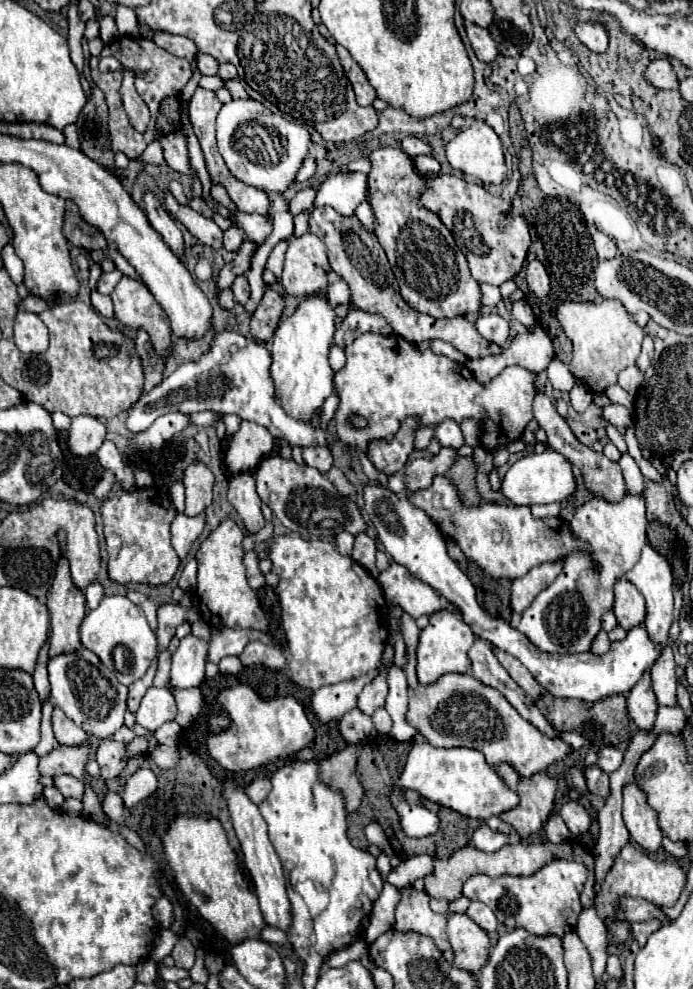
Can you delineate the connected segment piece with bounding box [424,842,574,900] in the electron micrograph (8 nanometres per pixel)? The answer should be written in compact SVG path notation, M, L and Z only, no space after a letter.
M544 842L544 844L506 844L500 850L488 854L482 850L476 850L476 846L468 844L460 850L456 850L450 858L444 860L434 860L434 870L424 878L426 884L426 892L436 898L436 900L456 900L462 896L462 884L472 876L472 874L488 874L488 876L528 876L534 874L540 866L552 862L554 858L564 858L564 860L572 860L572 846L568 842L562 844L552 844L552 842Z

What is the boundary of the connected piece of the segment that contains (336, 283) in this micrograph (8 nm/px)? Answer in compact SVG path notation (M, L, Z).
M342 278L330 280L330 284L328 284L328 298L332 298L332 302L336 302L336 306L338 304L348 304L352 300L348 284Z

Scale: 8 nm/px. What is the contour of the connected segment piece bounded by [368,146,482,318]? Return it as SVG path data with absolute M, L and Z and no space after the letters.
M400 146L394 148L380 148L370 154L372 170L370 170L370 182L372 182L372 198L368 200L372 208L376 210L376 218L380 222L376 236L392 264L392 272L398 280L402 298L416 310L424 314L432 314L434 318L454 318L462 316L466 312L478 312L480 310L480 286L472 278L468 262L464 258L464 252L456 246L452 232L444 226L440 216L420 204L420 196L426 190L428 182L434 178L434 174L422 174L416 166L412 156L408 156Z

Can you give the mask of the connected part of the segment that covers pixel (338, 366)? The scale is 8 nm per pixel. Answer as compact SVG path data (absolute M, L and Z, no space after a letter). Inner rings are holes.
M332 344L332 350L330 350L330 368L332 368L334 372L338 372L338 370L342 370L344 366L346 366L346 354L344 354L344 350Z

